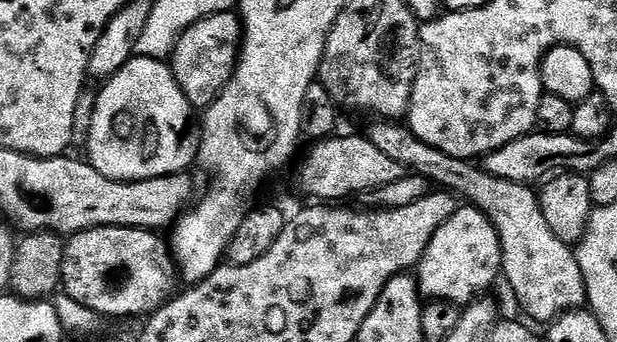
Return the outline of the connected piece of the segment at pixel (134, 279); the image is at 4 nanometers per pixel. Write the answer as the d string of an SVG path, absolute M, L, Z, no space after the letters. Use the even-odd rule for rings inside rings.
M100 226L80 230L65 243L61 286L67 296L98 316L137 318L148 316L171 297L171 250L152 230L130 226Z

